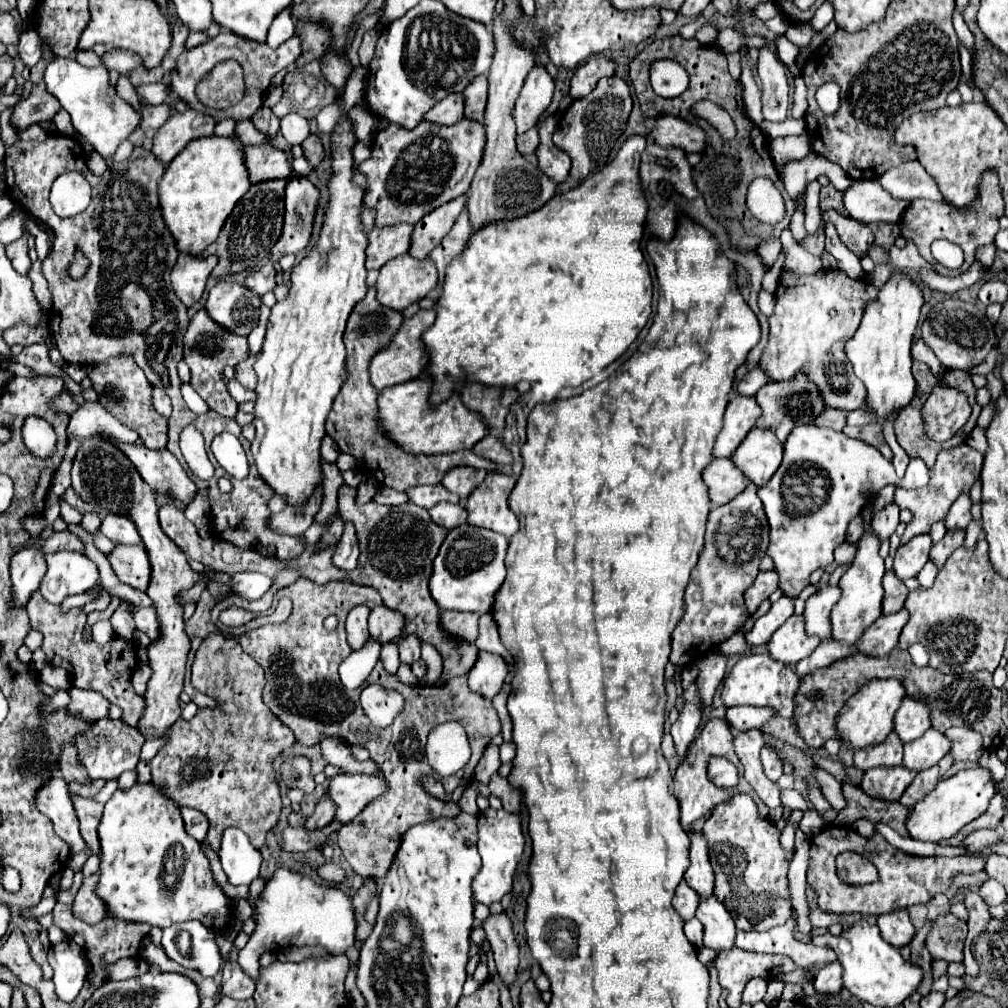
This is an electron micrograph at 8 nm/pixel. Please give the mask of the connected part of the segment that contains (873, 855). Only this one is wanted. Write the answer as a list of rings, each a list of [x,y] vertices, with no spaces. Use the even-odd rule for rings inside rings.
[[[827,825],[809,843],[811,843],[811,851],[809,851],[807,881],[819,895],[819,907],[831,913],[883,915],[889,911],[897,911],[901,907],[907,909],[917,903],[929,903],[937,893],[945,893],[951,887],[953,877],[957,873],[973,875],[973,873],[983,871],[983,865],[985,865],[985,857],[981,855],[955,855],[955,857],[909,855],[905,851],[893,849],[879,833],[873,833],[871,837],[865,839],[849,825]],[[843,851],[855,851],[867,857],[877,867],[879,881],[865,883],[865,885],[851,885],[851,883],[841,881],[835,875],[835,857]]]

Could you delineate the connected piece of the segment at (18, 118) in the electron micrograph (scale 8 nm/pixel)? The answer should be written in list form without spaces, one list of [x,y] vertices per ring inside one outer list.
[[[43,41],[43,49],[47,49],[47,57],[43,57],[43,61],[39,61],[39,65],[23,69],[25,79],[33,81],[33,89],[27,99],[19,101],[13,107],[13,113],[11,113],[13,129],[27,129],[31,123],[41,123],[41,121],[53,119],[53,115],[59,111],[59,101],[55,101],[55,97],[51,97],[47,93],[47,87],[43,85],[43,69],[47,67],[47,61],[51,61],[51,57],[55,57],[55,53],[51,53],[51,47],[45,41]]]

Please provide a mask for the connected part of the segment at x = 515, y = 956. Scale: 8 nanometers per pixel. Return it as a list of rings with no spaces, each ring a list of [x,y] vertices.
[[[505,913],[489,915],[483,921],[483,929],[487,935],[487,941],[495,953],[495,963],[501,979],[505,985],[511,985],[517,975],[517,965],[519,965],[519,947],[513,937],[511,929],[511,919]]]

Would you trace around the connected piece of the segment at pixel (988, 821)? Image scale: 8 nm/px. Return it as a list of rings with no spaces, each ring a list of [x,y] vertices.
[[[995,793],[995,797],[991,799],[989,803],[989,809],[977,817],[975,821],[967,823],[963,829],[959,829],[959,833],[955,837],[949,837],[949,839],[943,839],[943,841],[937,841],[939,845],[963,845],[965,837],[977,829],[995,829],[1003,817],[1003,801],[1005,797],[1001,793]]]

